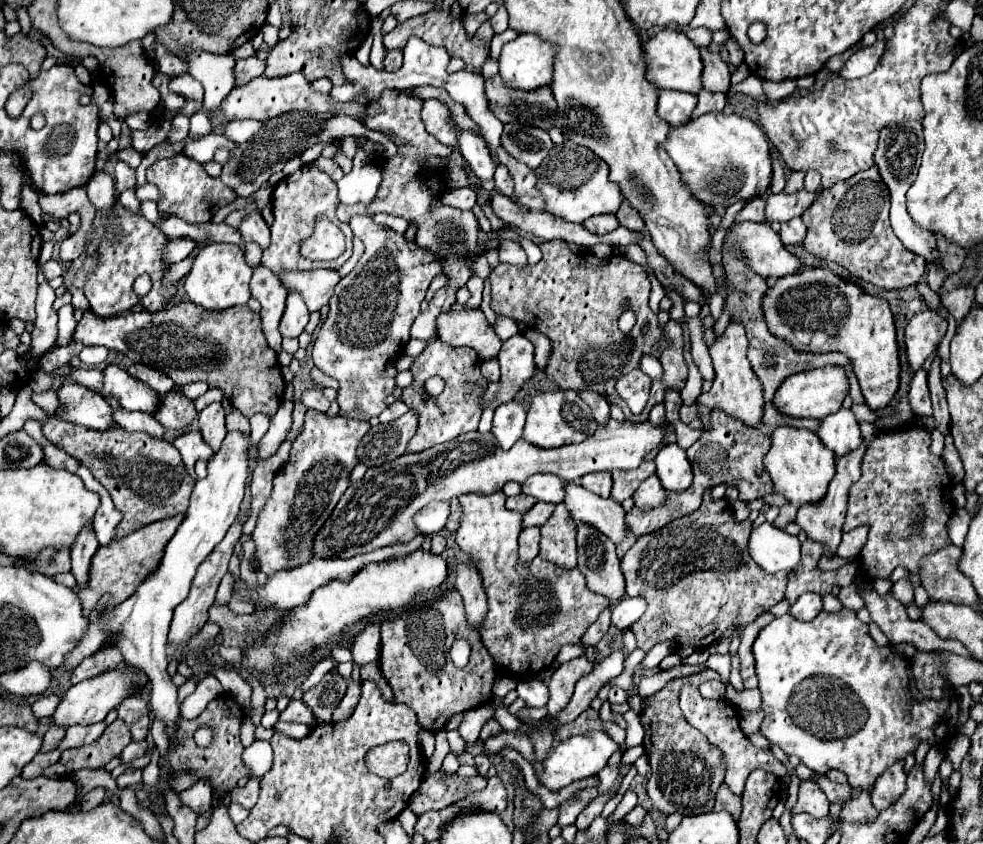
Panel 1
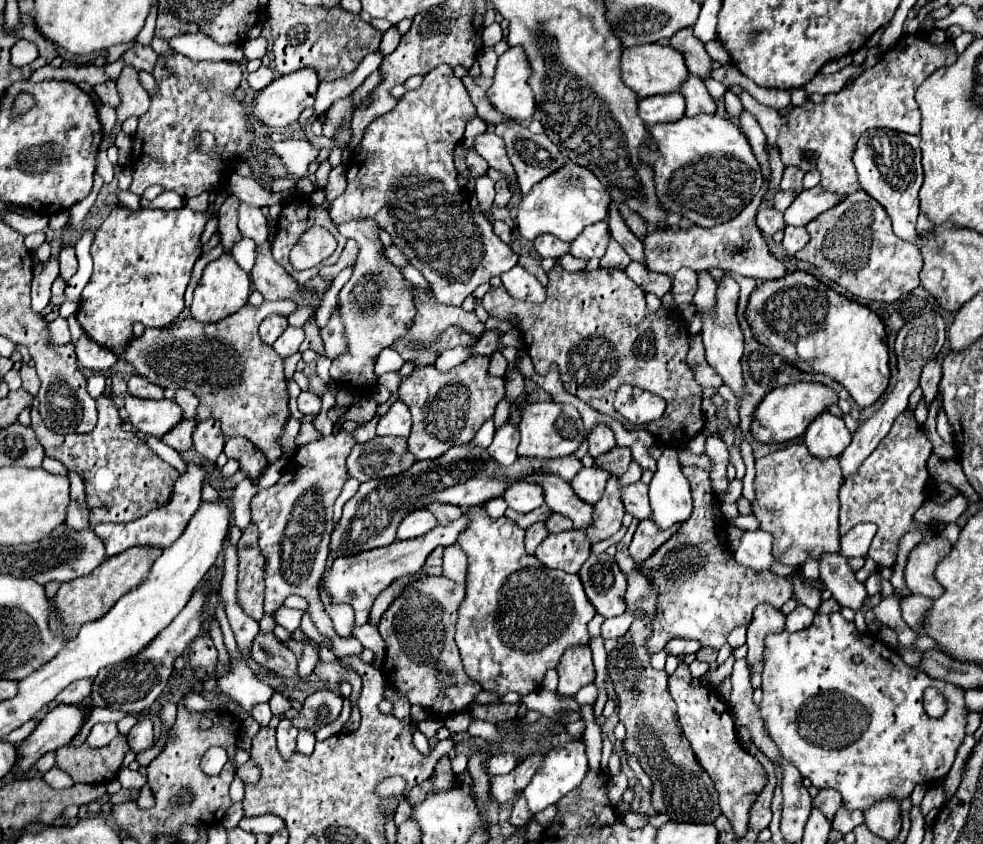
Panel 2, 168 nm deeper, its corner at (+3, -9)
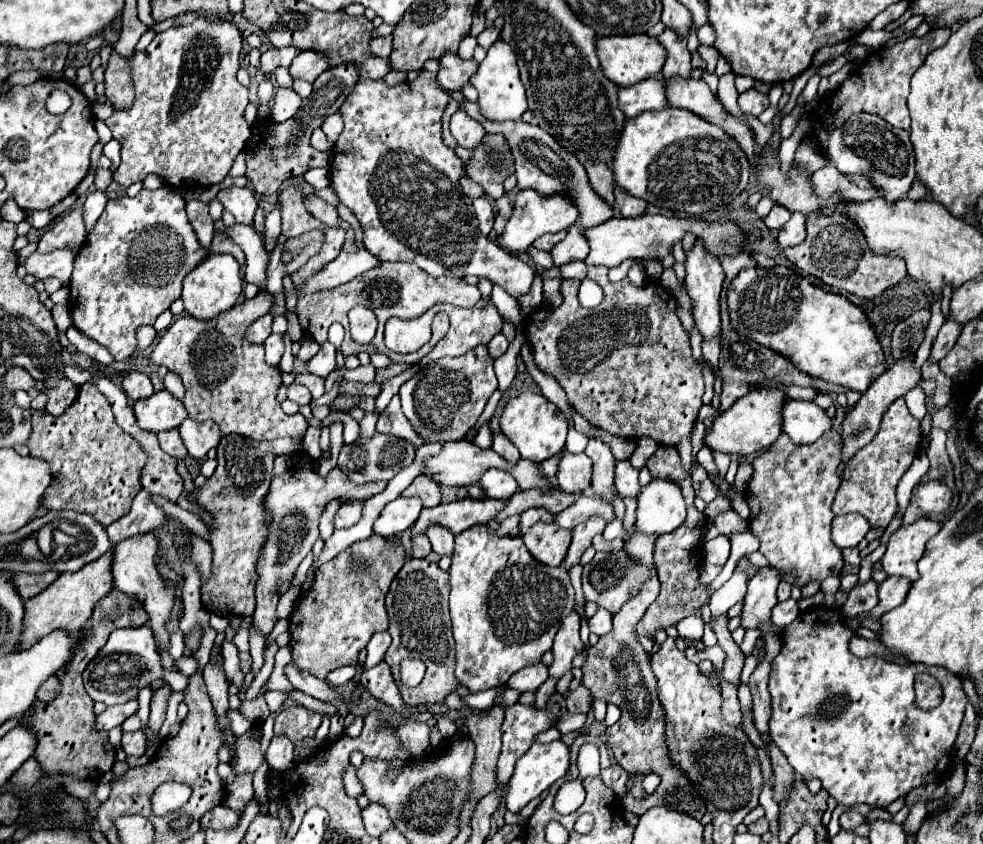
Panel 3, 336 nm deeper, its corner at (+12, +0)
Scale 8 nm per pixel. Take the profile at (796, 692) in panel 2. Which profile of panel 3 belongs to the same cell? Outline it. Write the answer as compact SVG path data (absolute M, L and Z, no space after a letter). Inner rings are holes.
M825 606L801 612L793 624L783 628L783 646L773 658L769 672L769 692L773 698L769 734L795 772L799 772L805 780L819 778L837 804L871 804L887 808L893 800L905 796L915 786L943 782L949 776L949 754L963 720L967 694L963 690L963 680L947 668L925 664L899 666L877 656L855 658L849 652L851 636L855 636L855 632L843 622L843 614L839 620L839 612ZM919 672L935 676L943 688L943 702L927 712L915 706L913 678Z

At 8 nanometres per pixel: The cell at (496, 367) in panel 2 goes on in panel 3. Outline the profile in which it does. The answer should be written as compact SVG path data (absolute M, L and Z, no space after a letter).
M497 334L491 338L491 342L487 344L487 350L489 350L489 356L491 358L499 358L501 354L505 354L509 348L509 340L503 336L503 334Z

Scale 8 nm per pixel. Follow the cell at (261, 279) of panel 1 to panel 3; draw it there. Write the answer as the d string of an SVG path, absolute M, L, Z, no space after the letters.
M271 314L257 318L247 330L247 340L253 342L253 344L263 344L267 340L267 336L271 334L271 322L273 322Z

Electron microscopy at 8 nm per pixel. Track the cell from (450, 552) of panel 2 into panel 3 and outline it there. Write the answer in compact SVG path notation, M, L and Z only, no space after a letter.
M433 526L427 530L427 538L433 544L433 552L439 556L453 556L453 534L449 530L443 530L441 526Z

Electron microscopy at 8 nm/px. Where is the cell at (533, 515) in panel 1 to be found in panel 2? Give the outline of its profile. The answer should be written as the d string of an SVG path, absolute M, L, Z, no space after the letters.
M554 513L548 521L546 521L546 527L550 533L560 533L560 531L568 531L572 529L572 521L568 517L562 517L560 513Z

